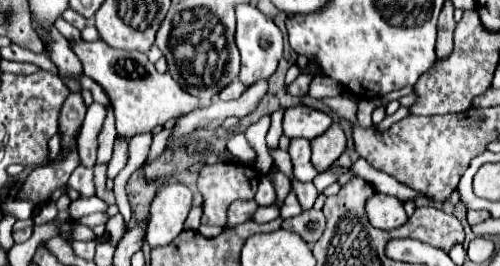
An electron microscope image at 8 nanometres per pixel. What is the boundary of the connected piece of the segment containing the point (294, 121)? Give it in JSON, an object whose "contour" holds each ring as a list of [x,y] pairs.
{"contour":[[[304,105],[298,107],[290,107],[284,111],[284,135],[288,139],[316,139],[322,133],[328,131],[328,127],[332,125],[332,117],[316,111],[316,109],[308,109]]]}

